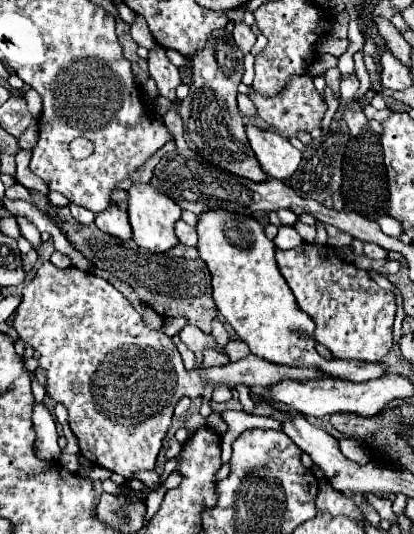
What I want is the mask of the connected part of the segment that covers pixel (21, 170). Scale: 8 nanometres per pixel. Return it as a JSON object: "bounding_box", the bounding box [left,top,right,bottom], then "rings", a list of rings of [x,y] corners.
{"bounding_box":[16,149,48,193],"rings":[[[20,149],[16,155],[16,181],[28,189],[40,191],[40,193],[48,193],[48,187],[42,183],[42,179],[38,179],[30,169],[28,169],[28,161],[30,161],[30,151]]]}

